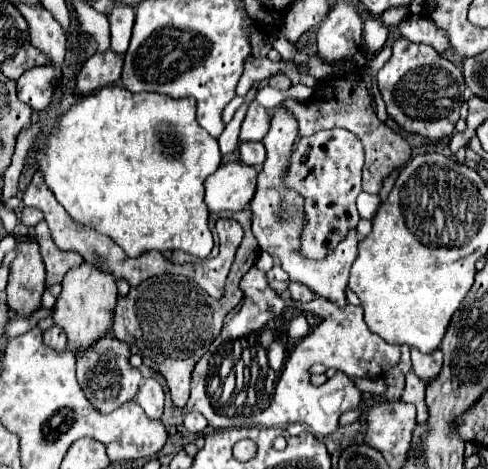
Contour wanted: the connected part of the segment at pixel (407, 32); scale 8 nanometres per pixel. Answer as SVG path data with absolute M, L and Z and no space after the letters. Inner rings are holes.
M411 16L409 20L403 20L399 24L399 32L409 38L411 42L423 42L433 46L439 54L449 50L449 38L441 28L433 24L431 18L421 18L421 16Z

